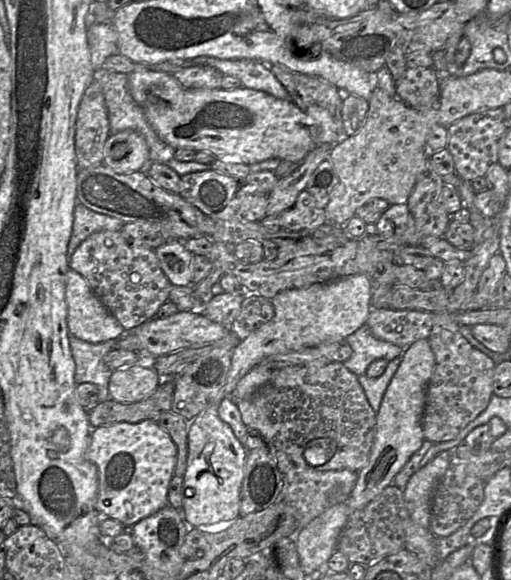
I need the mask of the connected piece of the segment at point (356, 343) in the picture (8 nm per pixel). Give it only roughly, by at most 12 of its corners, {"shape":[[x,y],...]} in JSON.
{"shape":[[366,324],[344,341],[353,353],[343,365],[357,377],[372,362],[405,351],[375,338]]}

